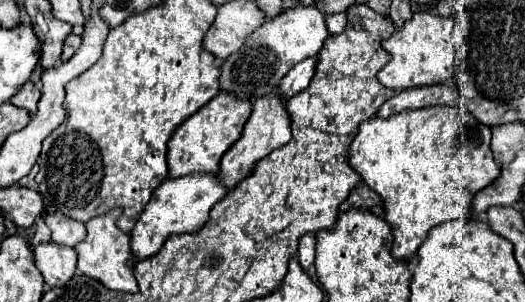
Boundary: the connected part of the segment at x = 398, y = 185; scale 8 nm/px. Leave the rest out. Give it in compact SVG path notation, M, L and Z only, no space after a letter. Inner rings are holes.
M430 107L430 109L416 109L416 111L404 111L404 113L398 113L390 119L378 119L378 117L372 117L368 121L364 121L360 125L360 131L358 135L354 137L354 141L350 143L350 149L348 149L348 165L354 167L354 171L362 177L362 181L372 189L376 191L382 201L384 201L384 219L388 221L388 225L392 227L392 237L394 237L394 243L392 243L392 257L394 259L400 259L400 261L410 261L418 247L422 245L422 241L428 237L430 229L440 225L440 223L446 223L446 221L454 221L454 219L462 219L462 221L468 221L472 217L472 199L478 191L482 191L484 187L488 187L498 175L500 175L500 167L498 163L494 161L494 155L492 155L492 149L490 149L490 127L478 123L474 117L470 115L462 115L458 113L456 107Z

